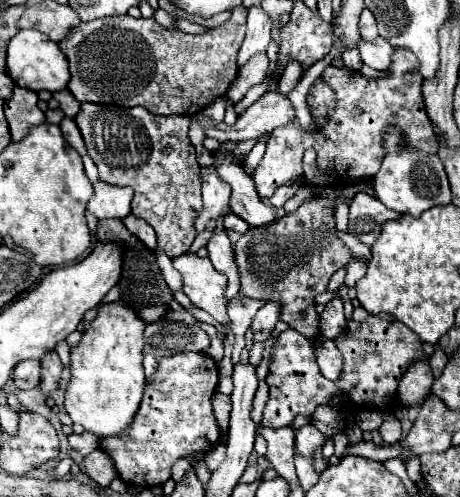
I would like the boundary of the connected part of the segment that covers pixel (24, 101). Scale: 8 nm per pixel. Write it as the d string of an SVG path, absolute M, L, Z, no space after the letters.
M14 85L12 97L4 105L12 141L22 141L32 127L44 123L44 113L38 109L36 103L38 103L38 95L34 91Z

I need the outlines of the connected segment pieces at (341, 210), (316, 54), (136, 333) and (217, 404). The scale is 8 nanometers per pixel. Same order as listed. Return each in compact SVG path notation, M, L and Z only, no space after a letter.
M340 199L340 203L336 205L336 221L338 221L338 231L348 233L348 203L344 203L344 199Z
M296 1L288 25L280 31L280 69L278 69L280 75L286 63L292 59L298 61L306 71L316 61L324 59L330 53L330 47L332 47L332 25L318 15L318 9L308 9L302 1Z
M122 301L100 303L90 327L72 347L72 379L66 389L64 407L70 419L92 431L96 437L120 435L136 415L146 385L142 367L146 323Z
M220 391L214 393L214 399L212 399L212 405L214 405L214 417L216 417L216 423L222 431L222 435L226 435L228 431L228 421L230 421L230 409L232 409L232 401L230 401L230 395L222 395Z

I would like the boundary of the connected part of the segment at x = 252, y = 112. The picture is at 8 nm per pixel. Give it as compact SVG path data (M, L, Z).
M272 89L262 95L252 107L248 107L234 125L214 123L202 113L198 113L196 117L204 125L208 137L214 137L218 141L244 141L258 139L264 133L271 133L277 127L287 125L295 115L294 105L288 95Z

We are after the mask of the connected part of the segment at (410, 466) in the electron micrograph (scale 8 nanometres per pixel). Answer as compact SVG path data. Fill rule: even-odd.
M410 457L408 463L406 463L406 471L408 471L408 477L412 481L422 481L422 473L420 473L420 459L418 457Z

